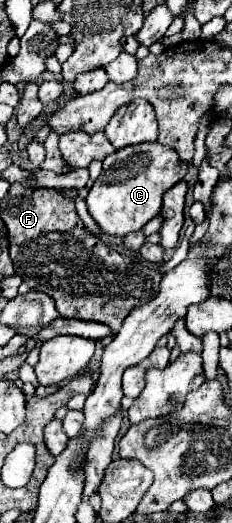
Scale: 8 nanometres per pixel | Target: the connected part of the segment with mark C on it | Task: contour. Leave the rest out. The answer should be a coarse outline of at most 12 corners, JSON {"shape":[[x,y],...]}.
{"shape":[[159,141],[119,149],[89,189],[107,235],[143,229],[187,171]]}

